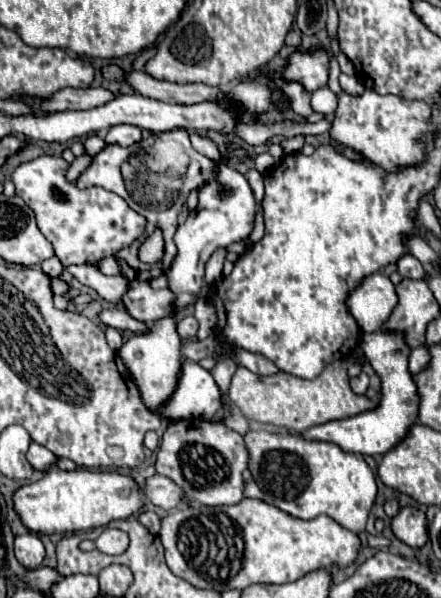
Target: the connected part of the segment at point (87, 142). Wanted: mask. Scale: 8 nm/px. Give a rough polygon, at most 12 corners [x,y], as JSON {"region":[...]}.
{"region":[[98,135],[84,139],[86,155],[98,155],[106,143]]}

